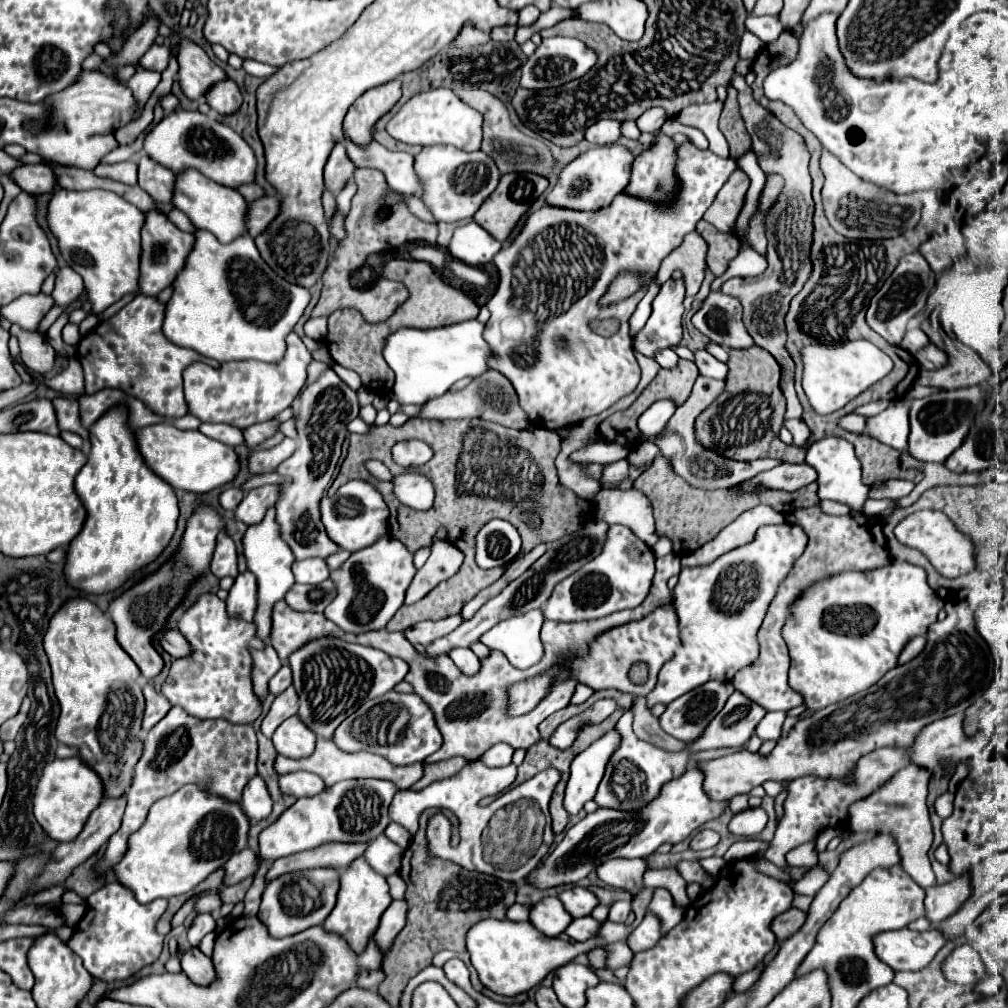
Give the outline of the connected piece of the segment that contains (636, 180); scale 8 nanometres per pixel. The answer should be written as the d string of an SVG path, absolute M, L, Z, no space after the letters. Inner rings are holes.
M667 136L655 138L651 150L639 154L633 162L631 182L625 188L631 196L643 196L649 200L665 200L673 194L677 182L673 176L675 144Z

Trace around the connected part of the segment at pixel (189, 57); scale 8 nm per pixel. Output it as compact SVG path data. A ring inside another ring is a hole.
M191 40L179 44L179 82L181 90L191 100L203 100L205 92L213 84L229 78L221 66L217 66L201 46Z

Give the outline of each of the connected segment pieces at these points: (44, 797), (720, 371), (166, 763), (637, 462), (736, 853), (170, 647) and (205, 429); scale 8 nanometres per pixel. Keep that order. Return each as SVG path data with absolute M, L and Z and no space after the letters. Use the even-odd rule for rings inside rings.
M67 758L67 760L53 760L49 762L39 778L35 796L33 796L33 814L41 828L59 842L75 840L81 834L81 828L85 826L85 820L89 818L89 812L93 812L105 798L105 786L101 784L101 778L93 774L93 770L81 760L81 758Z
M697 350L695 352L695 364L699 368L699 374L707 378L717 378L717 380L727 380L729 368L727 364L719 362L715 356L711 356L707 350Z
M173 706L171 712L161 722L157 722L143 738L143 754L141 754L141 760L135 766L133 782L131 782L131 788L127 792L127 808L125 808L125 814L123 814L123 824L109 838L107 850L105 850L103 858L93 866L93 872L97 876L105 876L105 872L109 868L117 866L117 858L123 856L123 852L125 852L125 848L129 844L129 836L141 828L141 824L147 818L149 808L157 800L161 800L163 796L169 796L169 794L177 792L181 786L185 786L189 782L195 782L195 784L199 784L201 788L207 788L213 794L219 794L219 796L225 796L227 800L239 802L245 784L255 774L257 774L257 738L255 738L255 732L253 732L251 724L231 724L231 722L221 720L221 718L217 718L217 720L201 720L201 718L189 716L183 708Z
M645 442L645 444L639 444L637 448L633 448L633 450L629 452L627 460L629 460L635 468L645 468L645 466L649 466L649 464L653 462L653 458L655 458L657 454L659 454L659 448L657 448L655 444Z
M740 840L734 843L724 855L727 862L735 862L751 856L763 856L769 848L769 843L760 840Z
M167 630L165 636L161 638L161 646L173 658L185 658L185 656L189 656L189 652L193 652L189 648L189 642L185 642L185 636L181 636L179 630Z
M201 424L199 430L211 438L219 438L221 442L229 444L229 446L239 446L239 444L245 444L245 438L243 438L243 430L235 428L235 426L227 426L227 424Z

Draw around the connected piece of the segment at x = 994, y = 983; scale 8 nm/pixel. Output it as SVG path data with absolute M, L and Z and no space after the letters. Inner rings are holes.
M995 976L995 978L987 978L987 980L983 980L983 982L979 982L977 986L973 986L973 992L975 994L979 994L979 996L993 996L993 994L997 994L999 992L999 988L1001 988L1001 978L999 976Z

